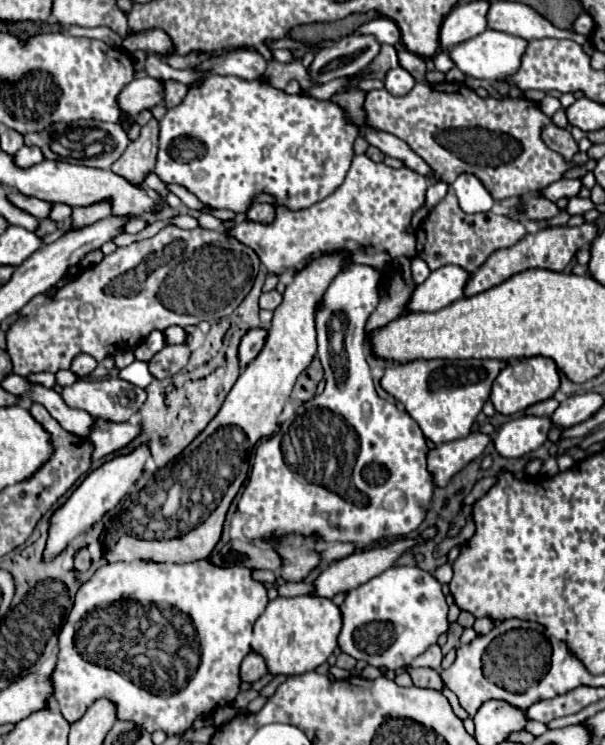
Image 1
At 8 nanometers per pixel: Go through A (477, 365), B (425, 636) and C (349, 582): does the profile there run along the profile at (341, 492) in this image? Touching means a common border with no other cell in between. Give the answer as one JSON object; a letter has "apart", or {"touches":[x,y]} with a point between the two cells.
{"A":{"touches":[410,416]},"B":"apart","C":{"touches":[396,539]}}

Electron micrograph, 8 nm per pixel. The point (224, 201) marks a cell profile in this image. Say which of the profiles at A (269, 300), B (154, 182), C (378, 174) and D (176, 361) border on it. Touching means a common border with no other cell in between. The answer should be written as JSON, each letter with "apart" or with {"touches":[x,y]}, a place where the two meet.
{"A":"apart","B":{"touches":[158,176]},"C":{"touches":[323,198]},"D":"apart"}

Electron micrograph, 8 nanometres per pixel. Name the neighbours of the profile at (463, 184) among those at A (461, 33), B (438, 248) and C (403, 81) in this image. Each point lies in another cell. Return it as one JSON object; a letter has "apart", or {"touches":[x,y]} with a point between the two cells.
{"A":"apart","B":{"touches":[462,208]},"C":"apart"}

